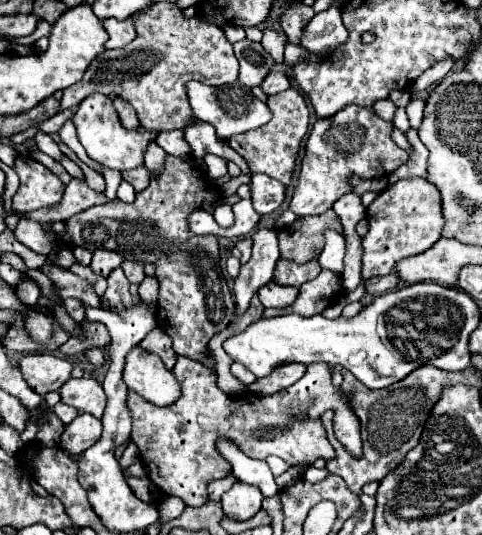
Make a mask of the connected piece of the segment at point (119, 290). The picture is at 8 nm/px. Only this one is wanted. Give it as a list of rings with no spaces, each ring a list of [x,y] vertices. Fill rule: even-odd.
[[[120,266],[114,268],[108,276],[108,288],[106,288],[106,300],[110,302],[114,312],[118,312],[118,310],[122,310],[134,302],[128,288],[130,288],[130,282],[126,280],[122,268]]]

